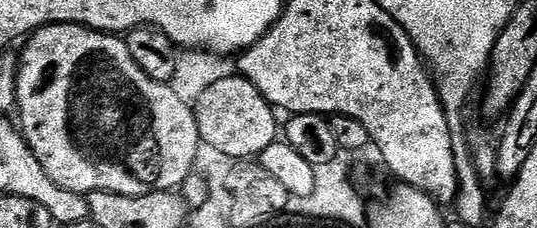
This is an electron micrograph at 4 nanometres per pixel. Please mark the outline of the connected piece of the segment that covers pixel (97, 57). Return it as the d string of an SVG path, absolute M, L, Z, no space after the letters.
M47 25L30 34L23 47L23 58L18 58L17 61L16 100L20 121L18 124L33 155L37 155L37 163L45 167L45 175L49 175L49 179L53 179L57 187L80 195L116 193L130 197L144 197L150 193L169 193L178 190L183 180L192 176L194 169L191 168L199 157L199 149L201 150L194 108L190 104L186 105L171 90L170 84L149 79L149 75L145 75L145 71L141 71L141 67L133 63L133 55L129 55L129 47L122 36L114 33L100 33L98 29L89 29L85 25Z

